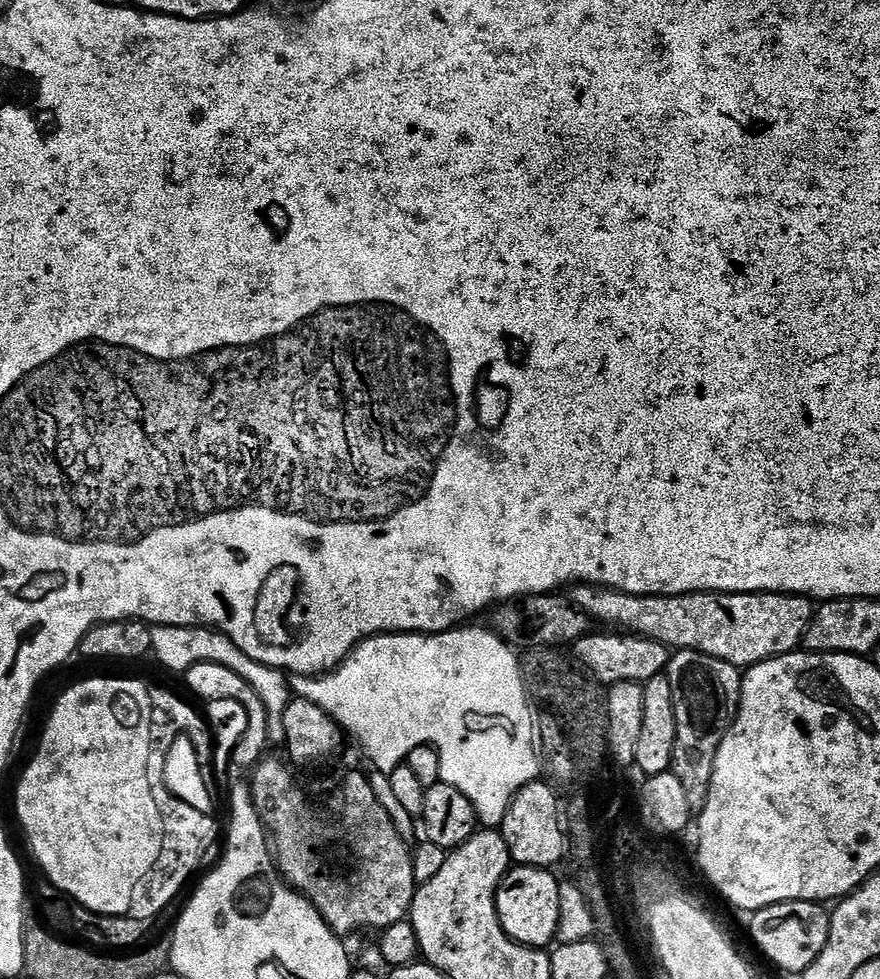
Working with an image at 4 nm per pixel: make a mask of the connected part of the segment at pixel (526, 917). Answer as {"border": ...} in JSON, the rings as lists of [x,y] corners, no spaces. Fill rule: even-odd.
{"border":[[[513,867],[504,876],[500,889],[496,892],[496,913],[500,915],[500,925],[506,930],[511,940],[517,940],[519,944],[527,948],[547,949],[548,943],[556,940],[556,931],[560,929],[560,885],[556,880],[557,873],[546,868]]]}

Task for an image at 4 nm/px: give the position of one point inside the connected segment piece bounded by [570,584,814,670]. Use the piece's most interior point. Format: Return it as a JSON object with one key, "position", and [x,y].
{"position":[744,628]}

